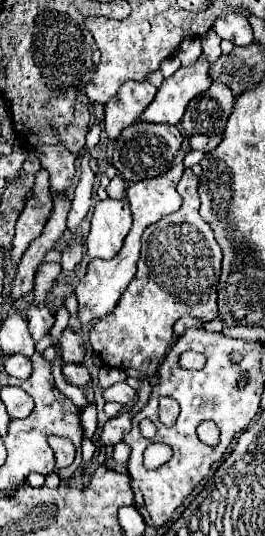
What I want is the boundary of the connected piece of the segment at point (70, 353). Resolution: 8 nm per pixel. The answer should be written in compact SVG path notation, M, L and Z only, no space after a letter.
M70 326L60 336L60 350L62 350L64 362L82 362L84 360L82 338Z

